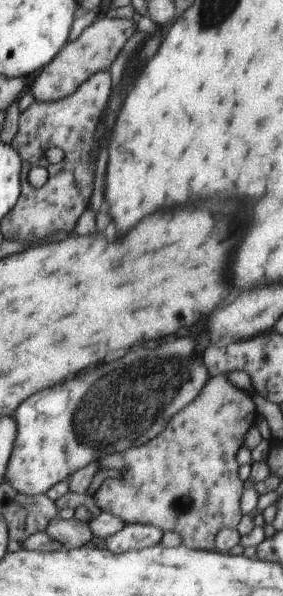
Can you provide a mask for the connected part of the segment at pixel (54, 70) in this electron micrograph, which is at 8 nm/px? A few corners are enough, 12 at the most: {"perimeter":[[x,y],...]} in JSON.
{"perimeter":[[98,17],[35,76],[36,101],[109,70],[136,19]]}

